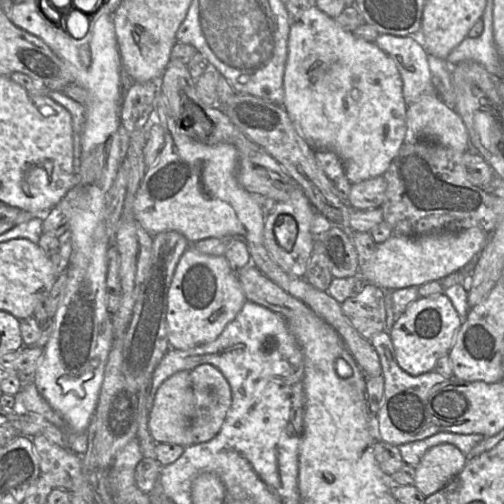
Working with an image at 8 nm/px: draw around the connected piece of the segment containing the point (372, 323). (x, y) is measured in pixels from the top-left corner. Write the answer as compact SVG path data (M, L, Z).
M365 283L363 290L356 296L341 303L343 314L351 325L365 339L370 340L375 334L385 330L387 311L385 305L385 291L374 284Z

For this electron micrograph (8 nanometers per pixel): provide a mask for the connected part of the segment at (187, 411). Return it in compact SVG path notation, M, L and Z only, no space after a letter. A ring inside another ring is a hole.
M180 371L166 379L157 389L149 413L148 428L156 443L173 443L183 447L194 444L191 421L194 414L194 395L190 371Z

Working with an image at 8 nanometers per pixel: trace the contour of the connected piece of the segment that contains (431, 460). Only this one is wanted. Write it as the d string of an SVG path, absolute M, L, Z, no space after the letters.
M444 443L430 448L415 468L414 486L425 497L437 492L463 469L467 459L452 444Z

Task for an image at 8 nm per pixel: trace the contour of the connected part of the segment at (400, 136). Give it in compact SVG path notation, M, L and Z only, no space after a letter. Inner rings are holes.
M312 4L299 18L293 18L288 38L288 54L283 76L284 103L298 134L315 150L335 153L342 161L344 174L351 184L383 176L393 159L398 155L404 144L407 130L407 105L403 97L403 82L394 61L384 53L375 43L369 43L357 38L353 33L343 30L334 19L328 17Z

